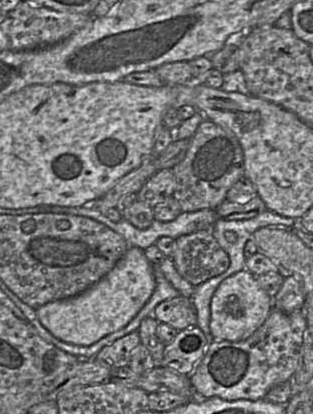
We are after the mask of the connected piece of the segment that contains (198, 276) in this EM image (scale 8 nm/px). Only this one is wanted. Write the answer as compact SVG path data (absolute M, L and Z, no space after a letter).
M207 230L176 238L170 258L178 274L194 287L222 274L229 266L228 255Z

